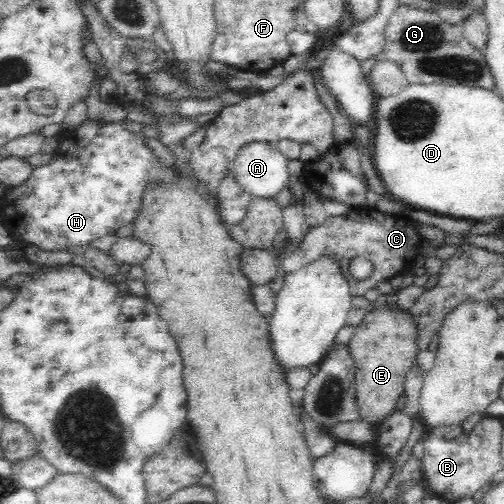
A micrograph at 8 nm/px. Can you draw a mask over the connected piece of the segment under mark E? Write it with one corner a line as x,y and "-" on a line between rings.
397,308
373,309
355,326
349,347
355,364
353,401
359,422
378,427
396,408
397,399
404,393
407,370
420,351
415,338
415,324
407,311

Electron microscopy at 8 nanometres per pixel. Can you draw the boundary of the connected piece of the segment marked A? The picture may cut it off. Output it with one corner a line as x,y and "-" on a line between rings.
252,142
240,150
232,171
245,193
273,199
284,188
289,188
290,173
286,161
275,143

